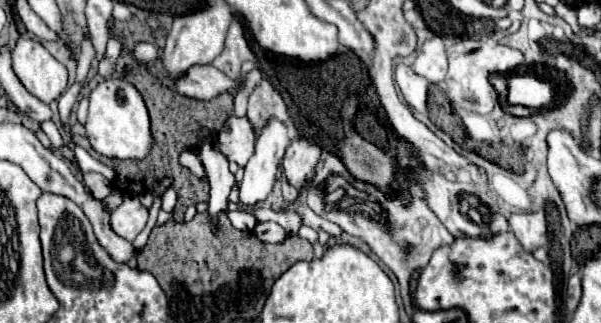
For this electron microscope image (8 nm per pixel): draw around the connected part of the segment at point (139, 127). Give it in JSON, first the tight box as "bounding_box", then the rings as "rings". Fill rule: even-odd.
{"bounding_box":[85,78,153,160],"rings":[[[107,78],[93,88],[89,96],[89,116],[85,122],[85,130],[91,146],[99,154],[109,158],[143,160],[149,154],[149,148],[153,144],[145,102],[141,94],[135,90],[135,86],[121,78]]]}

